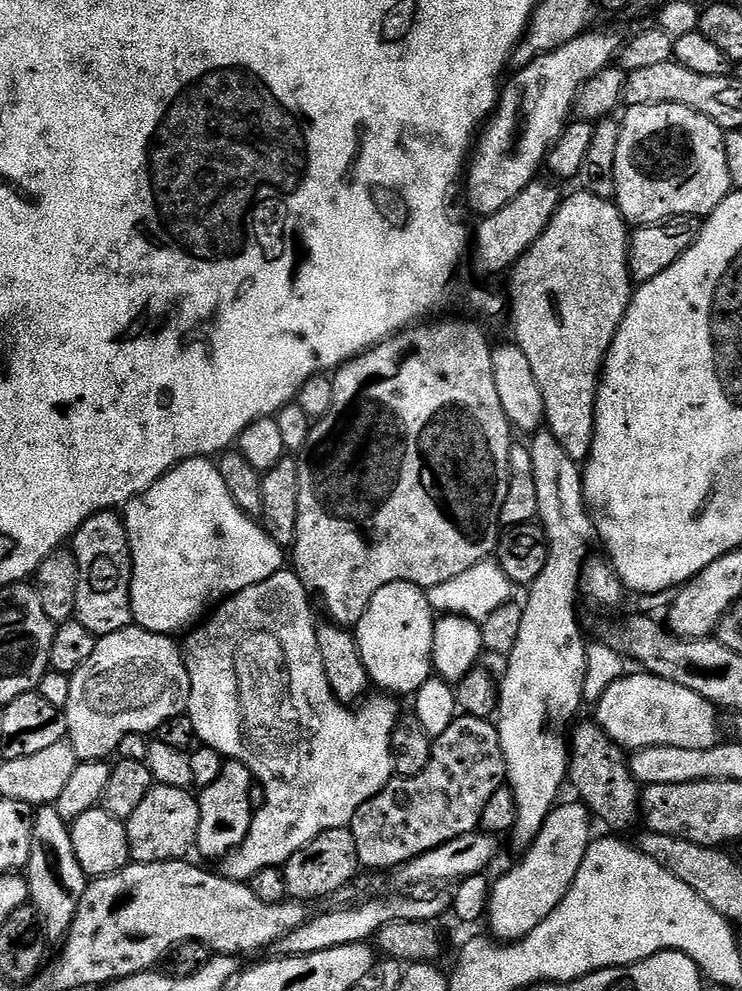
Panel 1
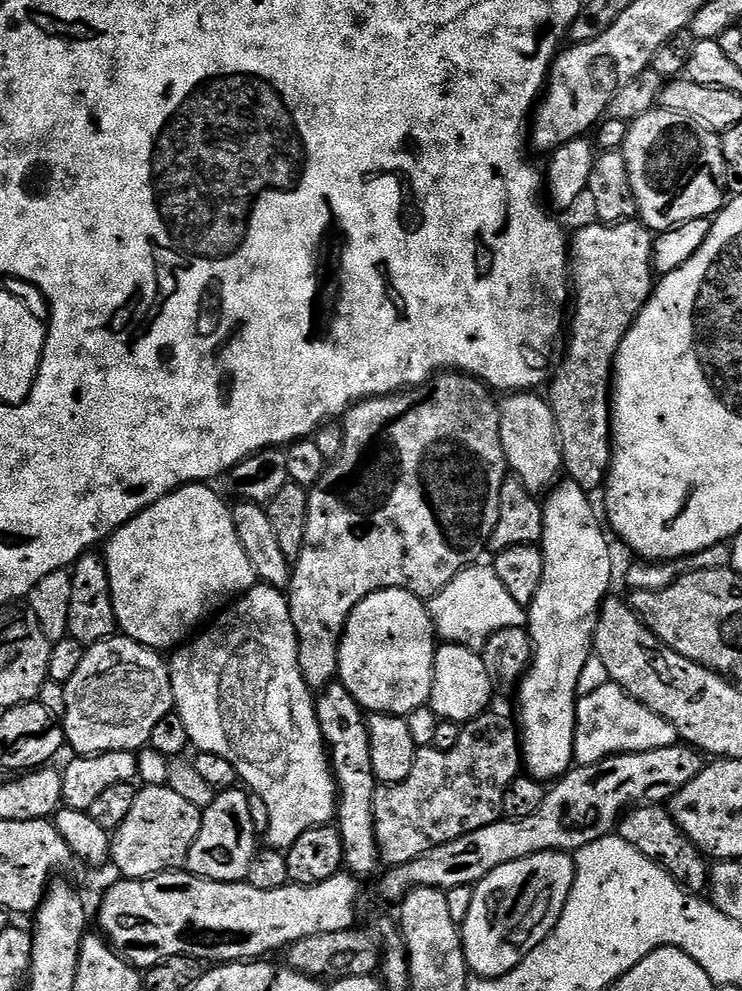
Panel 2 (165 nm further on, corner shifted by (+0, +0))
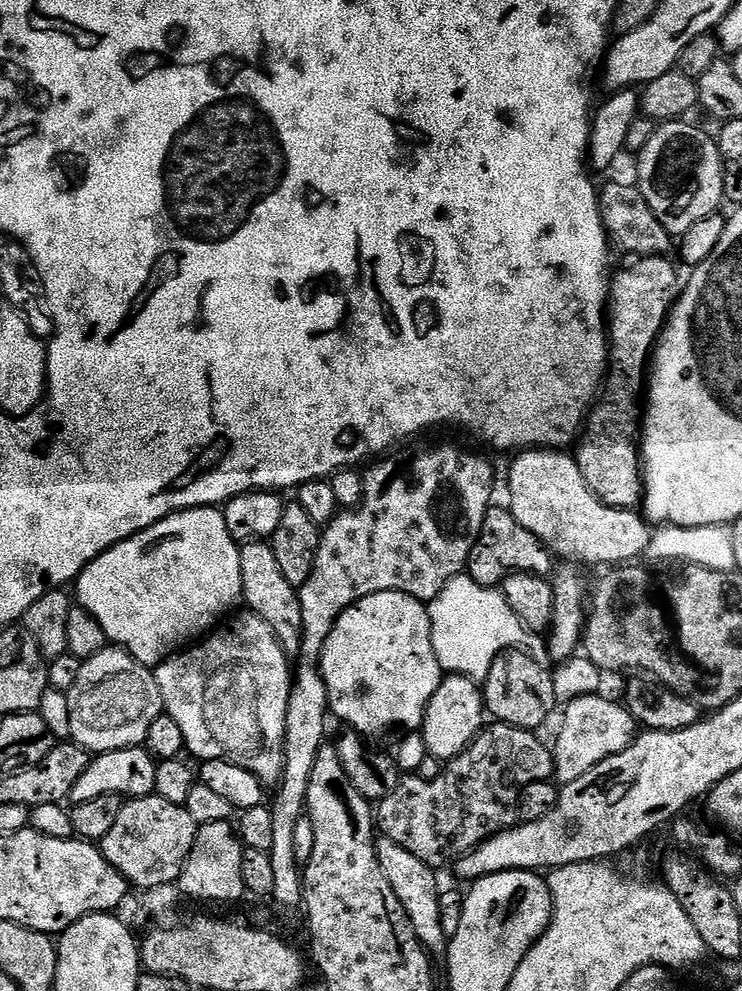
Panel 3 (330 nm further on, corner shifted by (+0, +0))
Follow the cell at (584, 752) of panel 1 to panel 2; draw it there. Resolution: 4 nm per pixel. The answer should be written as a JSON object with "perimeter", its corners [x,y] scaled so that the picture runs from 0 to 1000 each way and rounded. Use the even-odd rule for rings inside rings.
{"perimeter":[[[888,811],[853,814],[836,824],[833,843],[844,850],[849,850],[849,854],[854,854],[860,862],[871,862],[876,870],[902,880],[916,891],[918,896],[925,896],[934,902],[947,901],[953,897],[956,869],[938,852],[930,850],[930,846],[919,843],[916,835],[908,829],[899,814]]]}

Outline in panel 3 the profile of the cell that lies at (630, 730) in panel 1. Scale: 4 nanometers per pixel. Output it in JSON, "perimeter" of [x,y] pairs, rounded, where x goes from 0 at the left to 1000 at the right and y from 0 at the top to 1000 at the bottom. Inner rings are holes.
{"perimeter":[[[799,700],[770,706],[759,715],[760,728],[747,750],[747,783],[756,792],[784,785],[806,769],[844,757],[860,742],[860,732],[840,709],[829,710],[813,700]]]}

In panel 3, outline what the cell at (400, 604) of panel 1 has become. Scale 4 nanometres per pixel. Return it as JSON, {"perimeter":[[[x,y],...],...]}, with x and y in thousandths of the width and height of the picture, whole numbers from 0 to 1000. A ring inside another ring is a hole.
{"perimeter":[[[544,597],[499,599],[473,609],[450,628],[429,669],[439,688],[446,721],[465,727],[470,736],[487,741],[528,735],[532,731],[550,735],[544,737],[565,736],[571,730],[571,717],[596,685],[596,675],[582,651],[577,609]]]}

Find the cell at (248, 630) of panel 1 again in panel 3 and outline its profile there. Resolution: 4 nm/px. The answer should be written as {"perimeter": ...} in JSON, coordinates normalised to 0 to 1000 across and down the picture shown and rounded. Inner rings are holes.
{"perimeter":[[[338,616],[327,617],[319,617],[306,629],[292,633],[284,640],[276,641],[263,652],[244,657],[241,660],[222,666],[218,670],[212,670],[208,677],[210,679],[210,687],[216,693],[216,699],[221,705],[221,718],[229,725],[235,725],[235,729],[240,729],[240,733],[245,736],[248,754],[255,760],[260,759],[265,763],[265,768],[274,769],[282,765],[301,765],[305,769],[315,769],[315,773],[326,773],[332,777],[337,777],[337,781],[342,781],[358,793],[371,793],[376,791],[377,782],[383,780],[385,716],[388,715],[388,705],[391,704],[396,678],[392,673],[388,675],[391,662],[389,659],[383,657],[381,652],[377,650],[377,645],[372,642],[371,636],[348,619]]]}

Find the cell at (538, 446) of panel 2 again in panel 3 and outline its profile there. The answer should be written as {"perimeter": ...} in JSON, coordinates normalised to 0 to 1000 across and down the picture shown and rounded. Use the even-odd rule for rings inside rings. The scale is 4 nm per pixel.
{"perimeter":[[[714,452],[697,455],[693,463],[695,463],[695,465],[691,466],[690,473],[685,476],[685,496],[690,502],[687,502],[686,505],[682,505],[683,512],[689,513],[693,523],[698,523],[699,529],[702,531],[709,531],[709,535],[714,535],[714,539],[720,539],[725,542],[751,562],[761,561],[765,565],[783,565],[787,569],[819,569],[814,571],[834,571],[842,567],[856,566],[858,563],[863,563],[863,560],[867,562],[869,558],[872,558],[873,549],[879,546],[879,537],[876,536],[875,526],[869,524],[861,516],[850,513],[817,511],[817,507],[811,507],[805,503],[790,490],[790,482],[784,482],[784,474],[779,474],[775,459],[748,452]]]}

